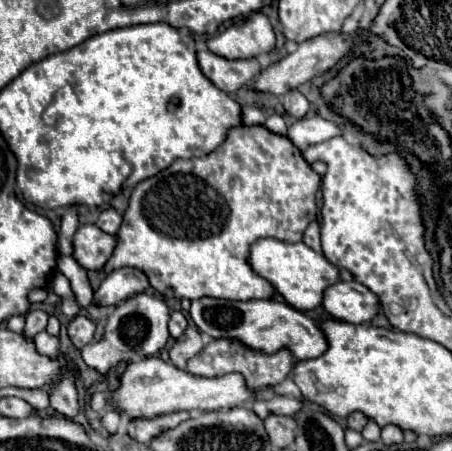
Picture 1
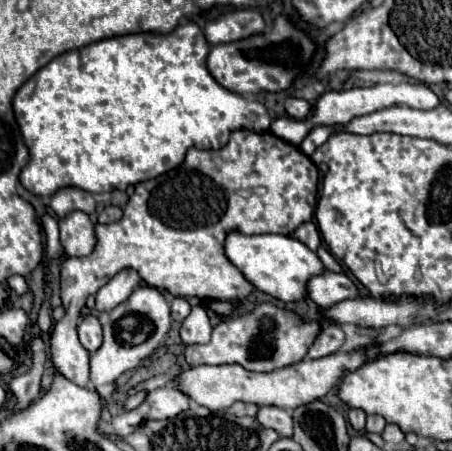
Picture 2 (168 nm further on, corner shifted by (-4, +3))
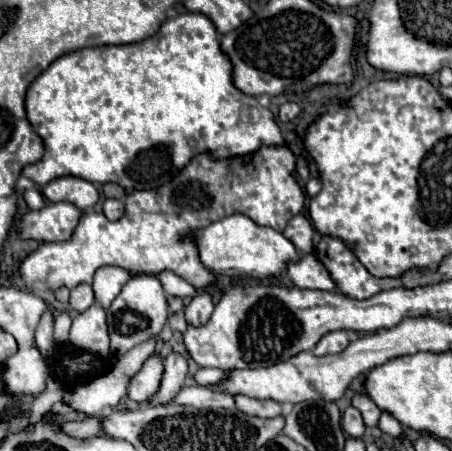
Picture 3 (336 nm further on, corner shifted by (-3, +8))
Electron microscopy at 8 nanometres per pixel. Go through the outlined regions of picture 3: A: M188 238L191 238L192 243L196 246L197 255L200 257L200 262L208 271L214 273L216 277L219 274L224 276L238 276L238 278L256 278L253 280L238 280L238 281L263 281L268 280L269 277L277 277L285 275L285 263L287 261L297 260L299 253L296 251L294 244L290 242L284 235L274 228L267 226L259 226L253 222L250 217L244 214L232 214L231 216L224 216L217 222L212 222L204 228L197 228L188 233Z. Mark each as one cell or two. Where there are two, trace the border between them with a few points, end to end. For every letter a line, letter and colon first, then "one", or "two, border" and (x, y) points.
A: one

